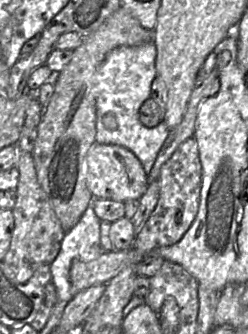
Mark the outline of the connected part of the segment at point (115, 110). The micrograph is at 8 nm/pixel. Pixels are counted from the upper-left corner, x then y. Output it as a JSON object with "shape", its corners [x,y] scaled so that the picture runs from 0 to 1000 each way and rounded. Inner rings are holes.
{"shape":[[[617,123],[556,138],[488,138],[427,168],[379,225],[387,290],[387,410],[399,431],[456,431],[524,449],[569,485],[597,521],[681,404],[685,386],[661,362],[633,377],[585,380],[560,356],[560,326],[605,290],[609,251],[629,231],[629,141]],[[452,338],[472,383],[435,389],[411,362],[423,341]]]}

